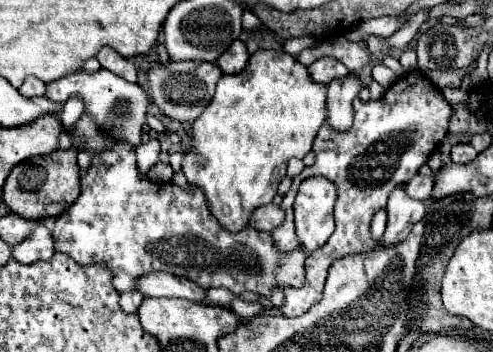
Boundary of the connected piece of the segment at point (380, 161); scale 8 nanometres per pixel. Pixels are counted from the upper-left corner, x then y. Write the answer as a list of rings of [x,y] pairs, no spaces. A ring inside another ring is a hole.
[[[410,71],[402,75],[380,99],[368,103],[354,99],[354,123],[348,131],[336,131],[330,127],[328,121],[324,121],[312,147],[312,151],[316,153],[316,163],[312,167],[304,167],[302,173],[292,179],[292,187],[280,203],[286,217],[282,225],[270,231],[270,235],[274,239],[274,247],[280,253],[290,253],[298,247],[292,221],[292,205],[298,193],[298,185],[302,183],[302,179],[312,175],[322,175],[336,185],[338,191],[338,199],[334,205],[336,231],[318,251],[306,257],[304,285],[284,289],[286,299],[280,311],[286,317],[298,317],[306,313],[312,305],[316,305],[322,299],[328,267],[336,259],[346,257],[350,253],[366,253],[374,249],[376,241],[370,237],[372,215],[386,207],[388,195],[396,185],[406,183],[410,177],[418,173],[420,165],[428,161],[430,153],[448,133],[450,113],[452,113],[450,103],[430,83],[430,79],[424,73]]]

